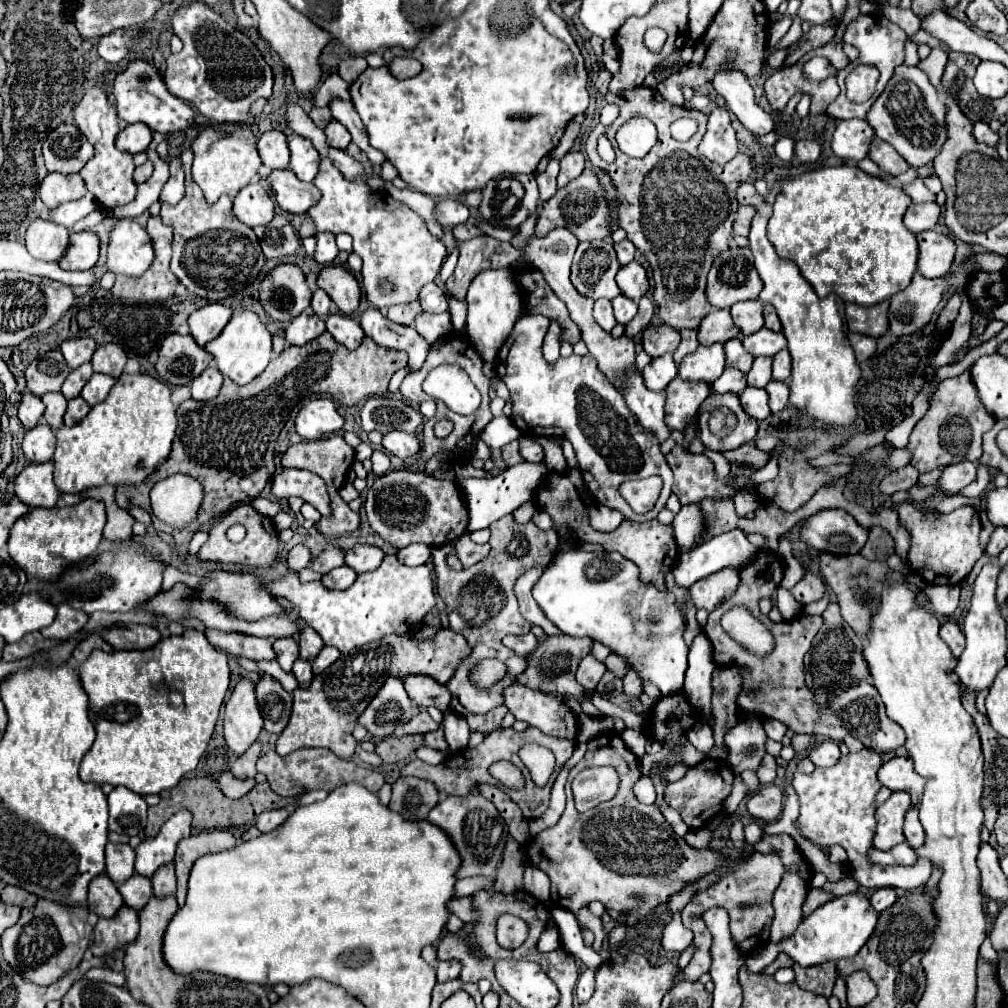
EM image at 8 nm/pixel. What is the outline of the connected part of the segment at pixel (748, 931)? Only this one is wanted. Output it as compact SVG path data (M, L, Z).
M753 852L745 864L737 866L733 872L729 872L723 880L719 880L717 884L713 884L711 888L699 892L685 908L683 908L683 924L693 930L695 938L693 938L693 944L697 946L697 952L693 956L693 960L689 962L689 966L681 973L679 980L689 980L689 982L695 982L701 974L709 972L709 966L711 966L711 954L709 954L709 946L711 946L711 934L701 918L701 914L711 908L711 906L723 906L727 912L729 912L729 928L731 928L731 936L735 940L735 944L741 946L741 950L757 950L759 946L767 944L767 938L769 938L769 926L771 926L771 920L773 920L773 906L771 906L771 900L773 900L773 892L777 890L781 878L785 872L799 872L799 866L791 866L787 868L783 862L781 862L781 854L779 852L769 852L769 854L759 854L759 852Z

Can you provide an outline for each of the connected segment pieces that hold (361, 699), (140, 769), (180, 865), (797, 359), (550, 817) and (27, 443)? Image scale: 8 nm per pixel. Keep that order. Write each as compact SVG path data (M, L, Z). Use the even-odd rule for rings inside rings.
M441 628L427 640L419 640L415 634L383 636L383 640L375 640L371 644L365 644L363 648L357 648L355 652L339 656L339 660L331 668L313 678L309 688L297 688L293 692L291 720L277 740L279 756L287 756L301 748L321 746L329 748L341 759L351 760L357 749L357 742L351 736L353 726L359 714L385 684L387 676L405 678L411 674L419 674L446 684L455 672L459 660L465 658L469 652L471 650L461 634L449 628Z
M185 630L181 636L169 636L159 640L151 650L133 650L133 652L125 652L125 650L115 650L115 652L103 652L103 650L95 650L91 652L91 656L79 666L79 676L81 676L81 684L89 696L89 706L91 706L91 720L93 720L93 708L97 712L97 720L95 720L95 730L97 730L97 738L93 742L93 746L87 750L87 754L83 756L79 774L83 782L93 782L93 784L103 784L109 782L111 786L125 786L141 796L147 794L159 794L161 790L169 790L173 788L181 776L185 776L187 772L191 772L197 764L199 758L203 756L203 752L207 750L207 744L211 740L211 734L215 730L217 718L219 718L219 708L225 700L225 694L229 690L229 682L231 682L231 670L229 670L229 662L227 656L217 650L215 646L211 646L207 642L207 636L199 630Z
M209 830L209 832L191 834L189 838L183 838L177 844L175 868L177 868L177 900L179 900L179 906L183 906L183 902L185 902L185 888L187 888L187 878L189 878L193 862L203 854L227 850L227 848L233 848L235 844L237 844L237 840L229 830Z
M759 214L753 218L751 224L749 248L753 250L755 268L765 284L765 288L759 294L759 300L775 306L777 316L783 324L783 334L789 342L789 352L793 358L789 404L799 410L807 410L809 416L819 418L825 424L849 426L857 416L853 388L861 372L853 348L845 338L847 334L843 328L843 318L839 314L837 296L829 294L827 298L819 298L811 284L803 280L795 262L777 256L773 244L767 238L767 218Z
M561 770L559 776L557 776L557 780L555 780L555 784L551 788L551 804L549 804L547 812L541 818L529 822L531 836L537 836L543 828L549 828L551 824L555 824L561 818L561 814L565 810L565 782L567 782L567 772L569 770Z
M39 422L35 428L25 432L23 438L23 454L27 456L29 462L45 462L53 458L55 452L55 432L51 428L47 428L45 422Z

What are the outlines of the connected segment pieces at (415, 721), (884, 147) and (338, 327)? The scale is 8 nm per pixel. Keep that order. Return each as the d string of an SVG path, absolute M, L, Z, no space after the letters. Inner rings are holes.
M421 710L417 716L413 716L405 724L405 734L427 734L427 732L433 732L437 728L439 728L439 724L433 722L425 710Z
M877 136L871 142L871 150L869 150L869 158L885 172L897 176L909 170L907 160L903 160L903 156L899 156L899 152L895 152L895 148L891 148L891 144L879 140Z
M333 314L333 316L329 316L327 318L327 332L339 344L347 346L349 350L355 350L361 344L363 336L365 336L365 332L361 330L359 322L353 320L353 318L349 318L349 316L345 316L345 314Z

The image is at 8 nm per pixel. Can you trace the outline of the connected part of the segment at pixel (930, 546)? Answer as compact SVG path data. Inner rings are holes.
M911 502L895 504L899 514L899 524L911 534L909 564L925 580L935 580L937 584L959 584L973 568L973 564L983 556L979 548L981 520L979 512L971 506L957 508L951 514L923 514Z

